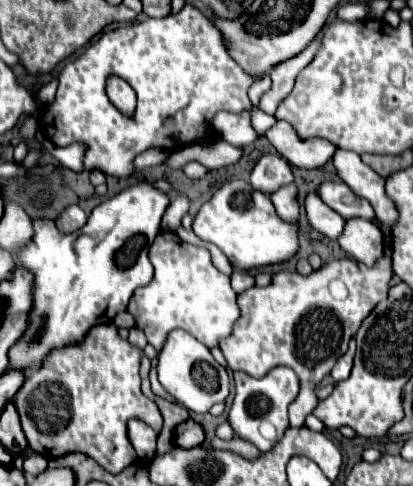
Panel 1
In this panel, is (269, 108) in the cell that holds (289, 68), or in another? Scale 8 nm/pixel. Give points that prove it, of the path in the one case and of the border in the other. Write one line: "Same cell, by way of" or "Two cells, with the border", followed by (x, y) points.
Same cell, by way of (277, 86)

